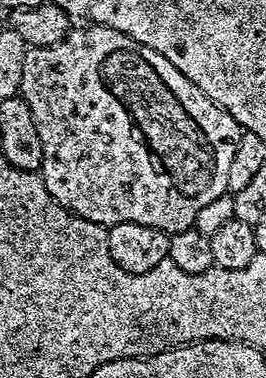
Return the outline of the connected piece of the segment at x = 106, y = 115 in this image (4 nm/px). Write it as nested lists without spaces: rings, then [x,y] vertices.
[[[79,24],[67,31],[65,37],[55,44],[48,46],[32,46],[24,56],[24,66],[21,68],[21,80],[18,93],[29,104],[29,112],[33,112],[33,124],[37,124],[37,136],[41,136],[41,152],[43,165],[41,177],[49,196],[57,200],[71,213],[81,216],[98,226],[113,227],[122,222],[133,224],[149,224],[153,228],[163,230],[173,235],[192,229],[197,220],[197,212],[209,202],[227,190],[229,164],[233,160],[235,145],[239,142],[241,127],[225,108],[221,108],[185,72],[173,68],[161,52],[125,36],[125,32],[117,32],[108,26],[94,24]]]

